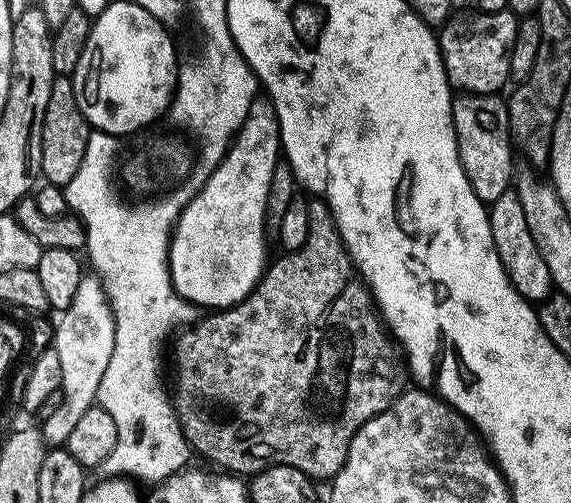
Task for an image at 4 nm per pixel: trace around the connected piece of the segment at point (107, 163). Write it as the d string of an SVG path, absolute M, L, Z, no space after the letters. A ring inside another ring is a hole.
M96 132L91 135L89 147L84 148L84 160L80 160L76 176L72 176L68 183L68 206L85 225L84 250L90 253L93 273L101 278L114 313L114 347L108 368L104 368L104 380L100 380L96 402L104 407L116 423L116 448L112 448L112 453L108 460L102 462L100 470L106 476L125 476L130 480L139 478L142 482L157 484L178 473L189 463L186 461L192 458L190 443L180 428L178 413L167 391L166 394L162 391L162 378L158 373L162 370L162 341L166 337L169 339L179 328L191 325L196 318L196 307L175 292L170 279L170 236L174 233L174 224L182 212L183 203L166 198L170 196L138 200L135 206L121 202L110 183L110 177L116 174L114 157L118 154L118 142L119 139L113 134Z

